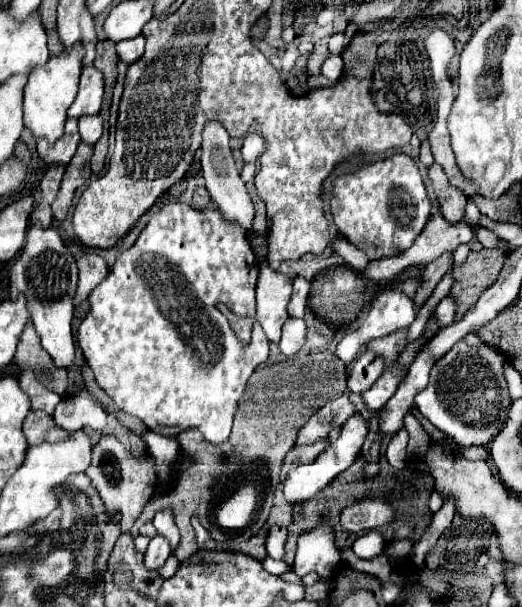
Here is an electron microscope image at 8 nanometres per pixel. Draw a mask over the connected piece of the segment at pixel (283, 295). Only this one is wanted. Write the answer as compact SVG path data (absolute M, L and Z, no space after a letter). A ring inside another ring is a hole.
M263 265L257 281L257 321L267 339L279 343L281 327L287 319L287 303L293 293L293 279Z

